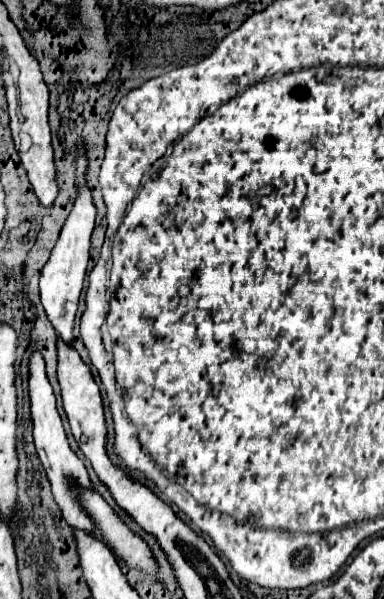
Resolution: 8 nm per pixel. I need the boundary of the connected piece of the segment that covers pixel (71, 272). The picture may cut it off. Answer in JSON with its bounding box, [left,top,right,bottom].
[41,148,95,346]

